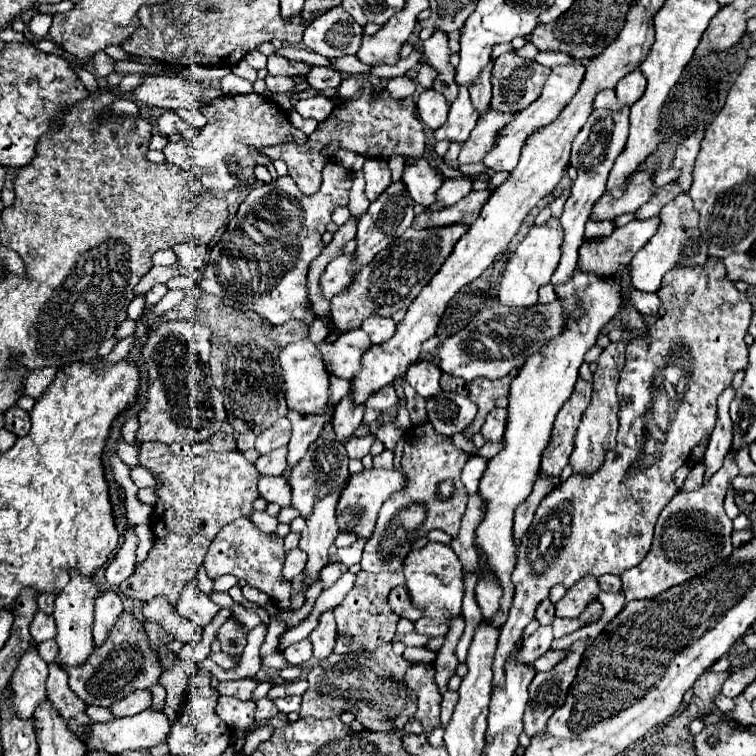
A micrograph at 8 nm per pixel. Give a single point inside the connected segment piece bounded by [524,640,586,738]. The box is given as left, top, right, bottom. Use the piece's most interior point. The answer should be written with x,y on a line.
548,690

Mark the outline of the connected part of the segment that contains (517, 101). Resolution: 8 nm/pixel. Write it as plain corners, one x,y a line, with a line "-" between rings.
514,50
494,58
494,66
492,66
492,108
496,112
512,112
512,114
524,110
526,106
530,106
540,96
548,72
552,72
552,70
534,62
534,60
526,60
526,58
518,56

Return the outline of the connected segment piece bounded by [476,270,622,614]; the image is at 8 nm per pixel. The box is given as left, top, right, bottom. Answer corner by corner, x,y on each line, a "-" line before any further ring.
580,270
574,272
574,278
566,284
554,286
556,294
564,300
564,308
570,312
570,316
574,318
572,324
568,324
568,328
564,328
564,334
548,340
544,344
544,348
540,348
536,354
532,354
528,358
528,362
524,364
524,368
518,372
518,376
512,380
510,386
510,396
508,396
508,418
506,418
506,430
504,430
504,448
488,460
488,466
480,478
480,496
484,500
484,518
476,528
476,552
478,552
478,572
486,568
492,568
492,572
496,572
496,580
500,580
500,586
504,588
504,596
500,598
500,614
508,614
512,600
514,600
514,586
510,582
510,574
514,570
516,564
516,544
514,544
514,512
516,508
528,498
528,494
532,492
532,486
536,482
536,478
540,476
540,456
544,452
544,448
548,446
550,434
552,434
552,426
554,426
554,418
558,414
558,410
562,408
562,404
570,398
570,394
574,392
574,384
578,380
578,370
584,362
584,354
596,344
596,338
600,334
600,330
610,322
610,318
620,310
620,278
610,278
610,280
600,280
596,274
584,274

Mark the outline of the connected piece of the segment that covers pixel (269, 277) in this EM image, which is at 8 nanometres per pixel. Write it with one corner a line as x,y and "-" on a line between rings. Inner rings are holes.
328,162
328,164
324,166
324,170
322,170
322,186
320,186
320,190
318,190
316,194
312,194
312,196
304,196
304,194
300,192
300,188
296,186
296,182
294,182
294,180
292,180
290,176
280,176
278,180
272,180
272,182
268,182
268,184
260,184
260,186
254,186
254,190
252,190
252,192
250,192
250,194
246,196
246,200
244,200
244,202
240,204
240,208
238,208
238,212
236,212
236,216
234,216
234,218
230,220
230,226
226,228
226,232
222,234
222,238
218,240
218,244
216,244
216,246
212,248
212,252
210,252
210,256
212,256
212,258
208,260
208,266
206,266
206,270
204,270
204,276
202,276
202,280
200,280
200,290
202,290
202,292
206,292
206,294
214,294
214,296
218,296
218,298
220,298
220,300
222,300
222,302
224,302
226,306
234,306
234,304
236,304
236,308
240,308
240,310
252,310
252,312
256,312
256,314
260,314
262,318
266,318
266,320
268,320
268,322
272,322
272,324
284,324
286,320
292,320
292,318
294,318
294,320
302,320
302,322
306,322
306,324
310,324
310,322
312,322
312,320
314,320
316,316
314,316
314,314
312,314
312,310
310,310
310,304
308,304
308,292
306,292
306,274
308,274
308,266
310,266
310,262
312,262
312,260
314,260
314,258
316,258
316,256
318,256
318,254
322,252
322,248
324,248
324,242
322,242
322,234
324,234
324,230
326,230
326,224
330,222
330,216
332,216
332,212
334,212
334,208
336,208
336,206
346,206
346,204
348,204
348,190
350,190
350,186
352,186
352,172
350,172
350,170
346,170
344,166
340,166
338,162
-
284,192
292,192
292,198
288,198
288,196
284,196
-
282,198
288,198
290,202
296,202
296,204
298,204
298,208
300,208
300,212
302,212
302,220
290,220
290,222
286,222
286,224
284,224
284,222
270,222
270,224
268,224
268,222
264,222
264,220
262,220
262,216
270,216
270,214
272,214
272,208
276,208
276,200
282,200
-
242,252
262,252
262,262
258,262
256,258
246,258
246,256
242,256

